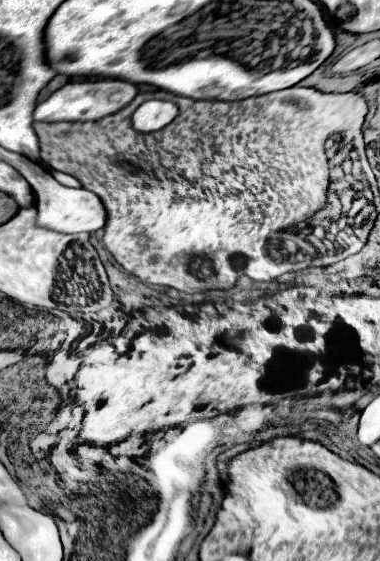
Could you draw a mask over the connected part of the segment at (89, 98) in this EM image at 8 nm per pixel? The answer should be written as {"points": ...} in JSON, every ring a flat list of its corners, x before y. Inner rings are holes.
{"points":[[102,78,102,80,84,80,84,82,66,82,62,88,52,92,44,102,40,102,34,110,34,120,42,122,92,122,112,116,126,108,136,95,138,86,128,80,118,78]]}

